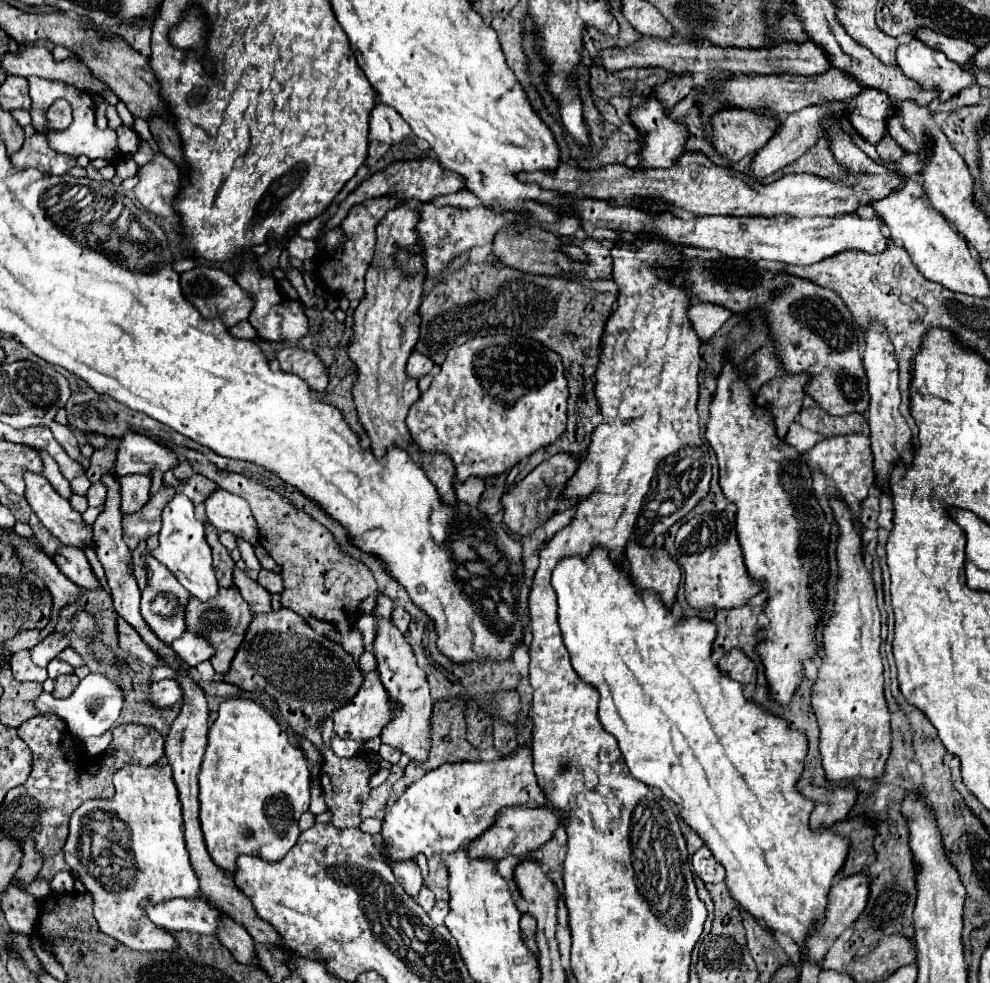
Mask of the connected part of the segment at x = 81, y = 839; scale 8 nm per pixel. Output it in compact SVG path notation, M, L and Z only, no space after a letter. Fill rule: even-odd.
M166 760L154 766L126 764L114 774L114 788L116 794L112 798L90 800L72 814L70 834L62 848L66 854L66 864L68 868L74 868L80 874L86 890L94 896L94 918L104 934L116 938L132 950L174 950L176 940L164 928L152 924L146 918L144 910L138 906L144 898L152 902L162 902L170 898L196 898L200 890L184 842L182 804L178 800L170 764ZM92 836L106 836L108 840L108 846L102 848L98 854L92 852Z

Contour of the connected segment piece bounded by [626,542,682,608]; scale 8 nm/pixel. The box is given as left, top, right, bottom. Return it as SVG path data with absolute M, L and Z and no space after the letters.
M628 542L626 558L634 584L660 592L664 604L672 608L682 574L680 566L672 560L672 556L664 548L644 548L636 542Z

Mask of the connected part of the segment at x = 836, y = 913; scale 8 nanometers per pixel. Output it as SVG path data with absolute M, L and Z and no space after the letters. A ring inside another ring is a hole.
M868 870L864 872L858 872L858 874L852 874L852 876L846 876L846 878L840 878L832 890L830 890L830 904L826 908L826 920L822 924L816 926L816 930L810 934L810 940L808 940L808 962L810 964L818 964L822 962L824 954L828 952L828 948L834 944L834 940L842 934L842 930L846 926L850 926L864 910L866 902L868 902L868 892L870 892L870 876L868 876Z

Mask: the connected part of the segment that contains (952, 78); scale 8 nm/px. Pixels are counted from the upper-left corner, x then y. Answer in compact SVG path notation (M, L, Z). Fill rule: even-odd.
M912 38L898 46L898 66L900 70L922 84L924 88L938 88L938 102L944 102L958 94L962 88L974 84L972 72L962 70L956 62L948 60L942 52L926 46L924 42Z

